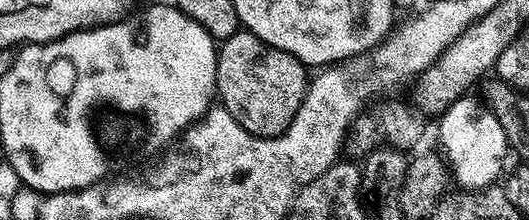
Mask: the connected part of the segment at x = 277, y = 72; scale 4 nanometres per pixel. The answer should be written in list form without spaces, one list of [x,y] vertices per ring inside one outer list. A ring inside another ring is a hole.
[[[238,29],[236,34],[224,39],[217,52],[217,88],[216,97],[221,98],[220,105],[236,120],[248,134],[253,134],[253,94],[261,88],[273,88],[275,84],[283,84],[285,88],[307,88],[307,67],[295,56],[259,40],[259,36],[250,34],[248,30]]]

